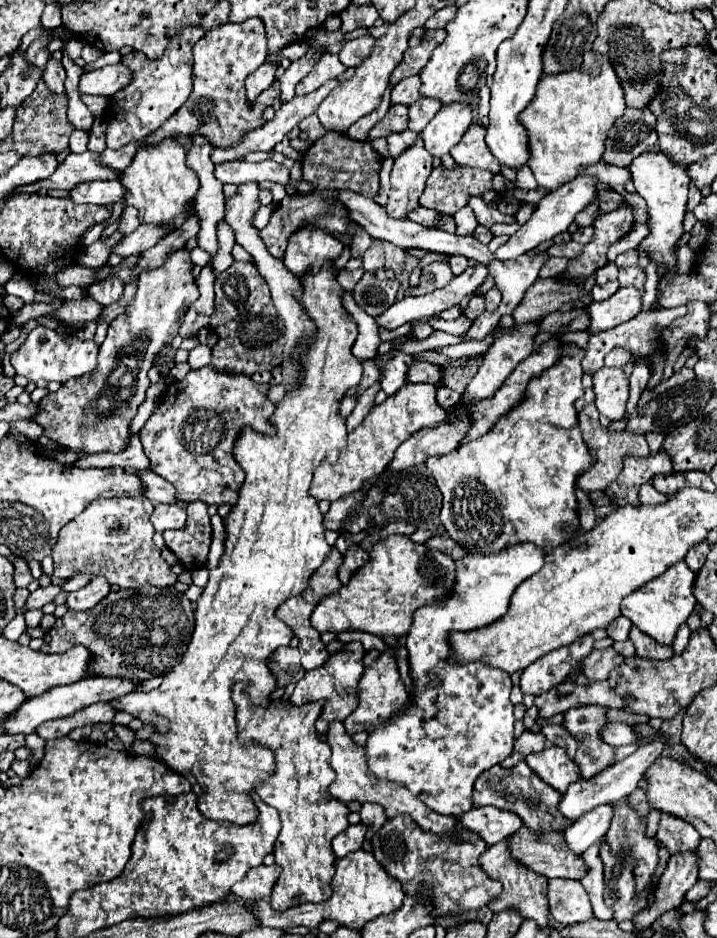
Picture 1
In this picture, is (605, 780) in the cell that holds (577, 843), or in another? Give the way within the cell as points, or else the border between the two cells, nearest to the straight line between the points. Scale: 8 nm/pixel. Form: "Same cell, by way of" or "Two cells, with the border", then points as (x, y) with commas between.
Two cells, with the border (573, 822), (594, 809), (594, 807), (613, 804)

